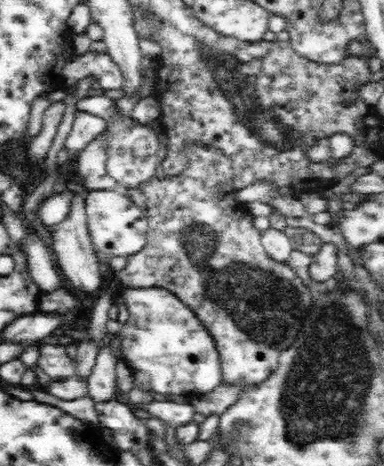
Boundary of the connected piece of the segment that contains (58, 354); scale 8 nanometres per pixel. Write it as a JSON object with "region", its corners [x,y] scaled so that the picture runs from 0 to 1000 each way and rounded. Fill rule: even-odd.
{"region":[[[117,738],[96,768],[96,785],[141,815],[198,800],[198,779],[180,768],[164,738]]]}

